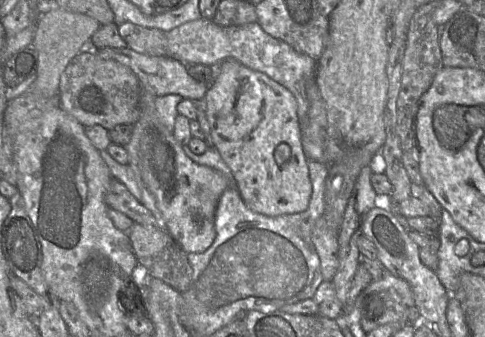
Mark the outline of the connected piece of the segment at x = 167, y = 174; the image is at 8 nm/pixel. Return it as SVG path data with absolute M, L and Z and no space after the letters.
M141 89L140 119L142 135L139 147L139 168L144 184L153 194L156 205L165 221L166 230L185 253L202 253L214 242L215 213L223 192L229 188L229 182L219 171L193 162L184 152L183 146L175 139L173 131L168 130L159 120L155 108L156 96Z

